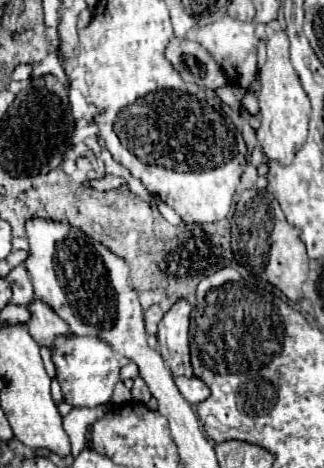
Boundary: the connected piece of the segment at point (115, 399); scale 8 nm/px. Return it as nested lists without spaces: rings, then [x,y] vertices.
[[[118,383],[116,389],[114,389],[114,395],[112,395],[112,403],[114,403],[114,405],[126,405],[126,403],[130,403],[130,401],[132,401],[130,391],[128,391],[122,383]]]

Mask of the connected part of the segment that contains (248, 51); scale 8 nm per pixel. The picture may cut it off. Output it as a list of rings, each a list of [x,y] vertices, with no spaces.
[[[224,15],[222,19],[200,27],[196,33],[196,41],[214,57],[214,61],[218,61],[230,83],[250,91],[252,83],[258,81],[258,61],[256,61],[258,37],[254,33],[254,23],[244,23],[232,19],[230,15]]]

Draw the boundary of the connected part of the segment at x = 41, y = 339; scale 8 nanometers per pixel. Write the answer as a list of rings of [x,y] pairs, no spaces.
[[[34,299],[30,305],[26,305],[26,309],[30,311],[30,319],[28,319],[26,327],[38,345],[50,347],[56,335],[70,333],[68,325],[44,301]]]

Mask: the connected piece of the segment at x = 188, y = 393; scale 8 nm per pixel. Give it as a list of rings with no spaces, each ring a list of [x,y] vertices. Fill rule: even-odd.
[[[174,377],[176,387],[180,389],[182,397],[190,403],[196,405],[200,401],[204,401],[210,395],[210,389],[200,381],[200,379],[188,379],[188,377]]]

